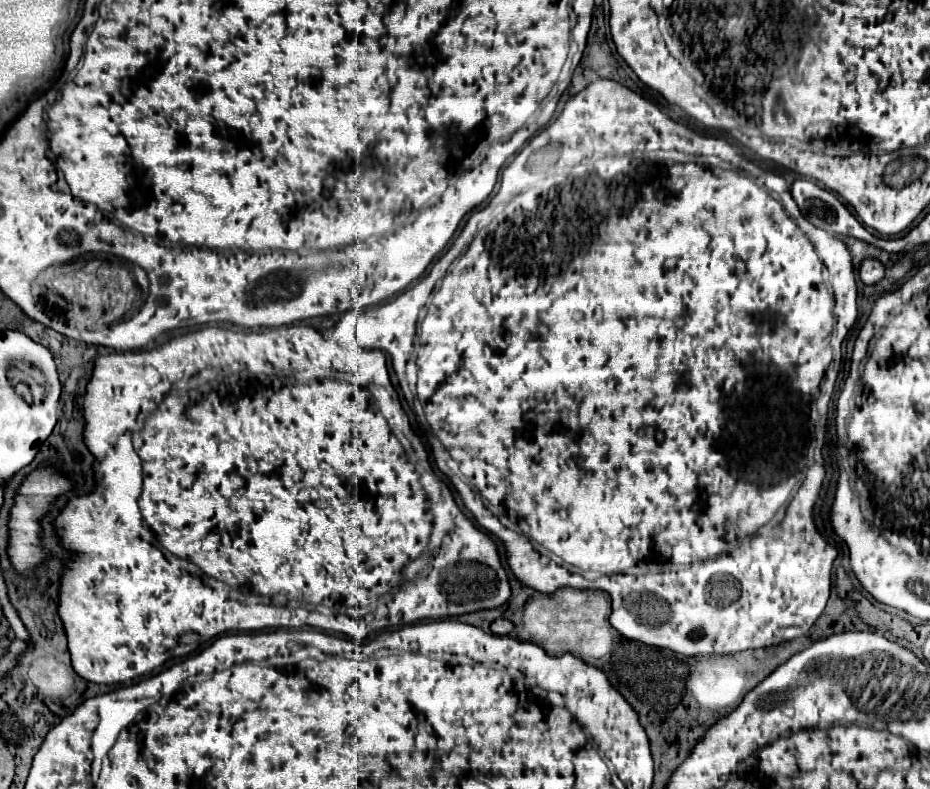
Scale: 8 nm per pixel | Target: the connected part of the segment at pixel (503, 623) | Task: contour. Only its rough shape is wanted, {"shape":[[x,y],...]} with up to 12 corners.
{"shape":[[497,619],[491,625],[495,635],[509,635],[513,623],[509,619]]}

